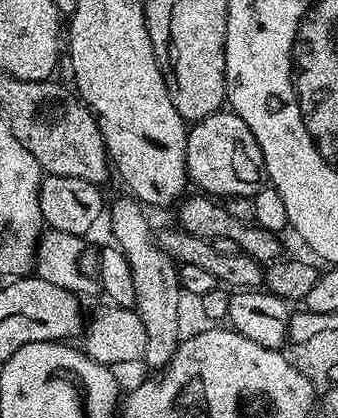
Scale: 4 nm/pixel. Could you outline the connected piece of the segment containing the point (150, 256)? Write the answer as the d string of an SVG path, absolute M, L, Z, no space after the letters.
M123 193L120 199L110 200L111 235L114 246L125 253L125 261L129 261L129 269L133 269L133 291L135 293L134 310L145 325L145 353L142 357L144 364L152 367L152 372L162 372L164 367L175 356L179 348L179 267L166 250L155 240L151 232L151 223L147 220L148 212L144 204L130 194Z

